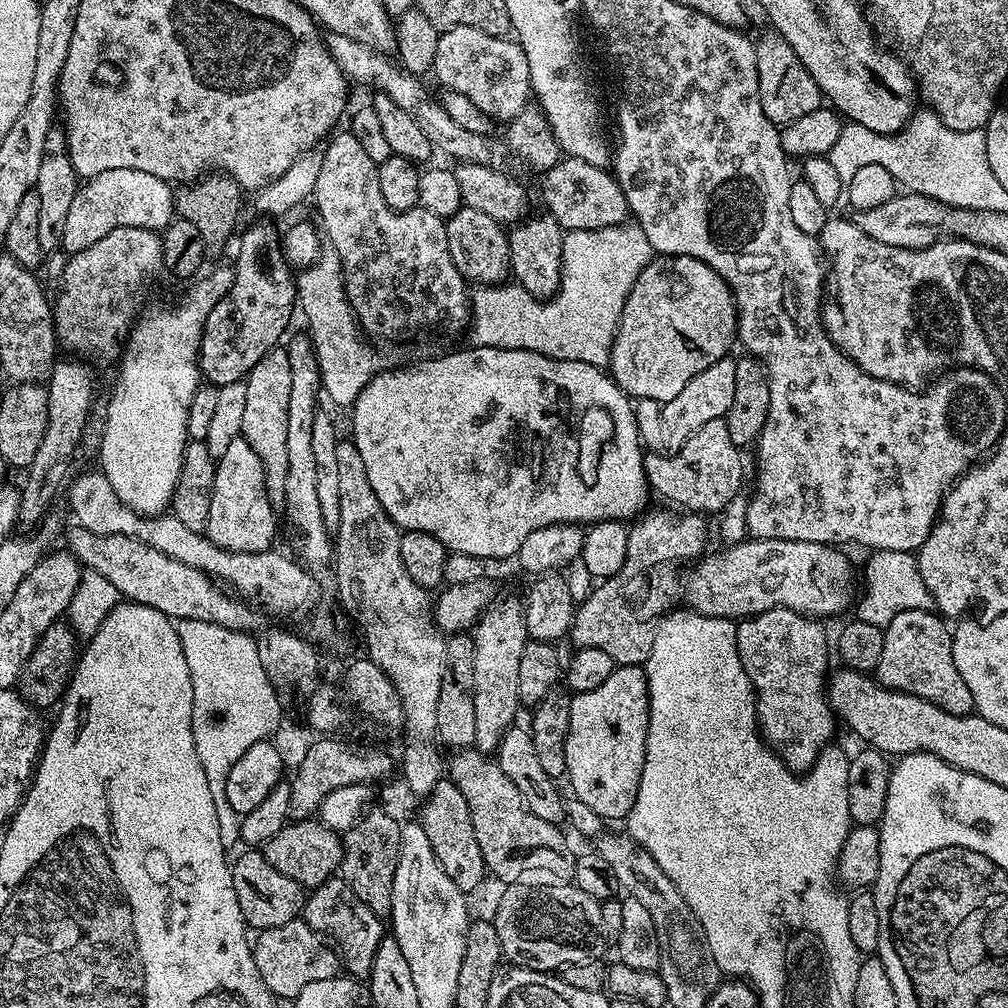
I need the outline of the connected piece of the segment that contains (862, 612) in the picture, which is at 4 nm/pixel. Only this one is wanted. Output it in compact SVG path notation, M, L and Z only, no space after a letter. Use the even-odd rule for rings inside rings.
M873 551L864 568L864 593L859 593L855 605L855 615L871 624L885 625L906 610L921 608L933 611L932 595L922 582L922 574L916 565L915 555L911 552L878 552ZM860 600L860 605L859 604Z

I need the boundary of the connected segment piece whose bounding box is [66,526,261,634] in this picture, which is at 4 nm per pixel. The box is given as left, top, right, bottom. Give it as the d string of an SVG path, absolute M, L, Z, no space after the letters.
M72 526L68 532L66 548L85 569L97 571L102 578L106 578L120 592L125 601L150 606L154 610L166 614L173 621L201 620L235 632L249 634L255 633L261 627L261 613L251 603L245 602L241 597L225 590L202 570L194 570L194 566L186 566L186 562L178 562L174 558L162 554L162 550L154 550L150 546L146 546L141 540L135 540L122 534L94 534L94 530Z

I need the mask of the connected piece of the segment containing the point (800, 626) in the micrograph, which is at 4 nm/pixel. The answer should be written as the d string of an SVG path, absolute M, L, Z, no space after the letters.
M775 608L774 610L766 610L757 616L749 616L737 623L736 640L734 639L734 652L738 657L738 664L744 667L743 675L752 683L752 690L756 693L756 722L760 730L760 735L764 737L764 743L769 748L773 749L777 756L797 774L803 774L815 764L816 759L820 757L821 752L829 747L832 735L835 734L836 728L838 729L838 717L832 711L832 707L828 704L828 693L826 691L826 677L829 675L830 667L828 668L828 652L830 656L830 636L824 633L824 628L819 619L803 616L794 610L786 610L785 608Z

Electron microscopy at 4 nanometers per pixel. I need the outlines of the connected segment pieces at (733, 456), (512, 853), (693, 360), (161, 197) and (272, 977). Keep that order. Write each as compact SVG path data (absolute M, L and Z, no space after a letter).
M715 420L706 422L696 433L681 446L677 452L661 454L658 452L648 452L644 457L644 473L648 479L648 487L653 493L656 492L664 500L669 500L669 505L679 506L681 509L697 514L719 514L723 512L735 496L741 495L744 484L744 460L742 450L730 442L730 430L726 430L726 422Z
M475 747L462 748L455 753L452 761L447 761L446 776L462 790L462 798L466 798L466 806L470 810L470 822L474 822L474 838L478 838L478 846L482 850L484 867L501 880L501 885L521 884L522 886L558 886L571 884L574 881L574 866L577 853L572 852L568 840L559 831L557 825L546 822L546 818L538 818L526 806L522 794L518 794L518 786L502 774L499 764L491 755L476 751Z
M657 255L630 290L607 367L629 397L669 400L694 374L725 359L735 336L736 302L728 283L698 258Z
M142 170L102 171L77 187L65 219L61 249L66 250L67 255L80 253L114 229L140 228L162 232L174 217L175 191L167 181Z
M297 918L286 922L286 926L274 926L263 929L252 944L252 957L258 966L258 974L266 982L268 989L277 998L296 997L302 986L310 982L322 982L338 972L338 953L331 943L320 933L315 932L303 919Z

